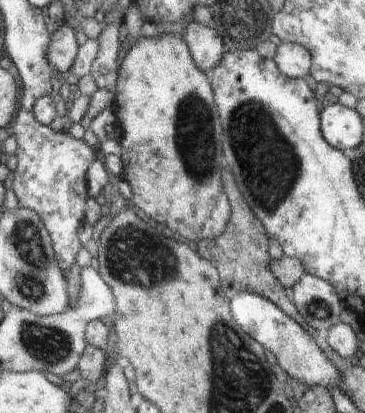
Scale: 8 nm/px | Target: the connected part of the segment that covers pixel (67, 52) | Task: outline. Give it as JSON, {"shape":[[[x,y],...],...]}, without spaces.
{"shape":[[[68,26],[58,28],[52,35],[51,63],[58,72],[64,73],[74,67],[74,59],[78,56],[76,33]]]}

